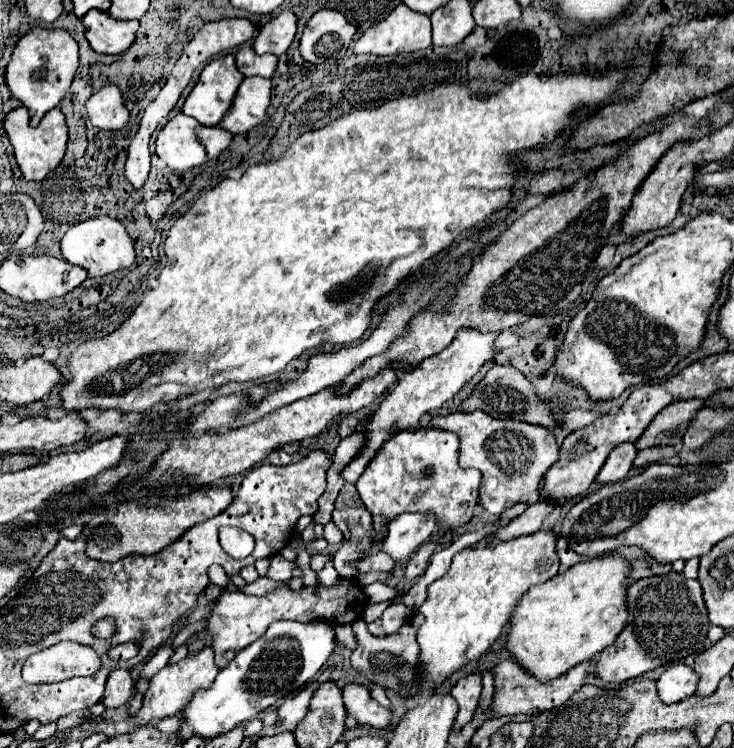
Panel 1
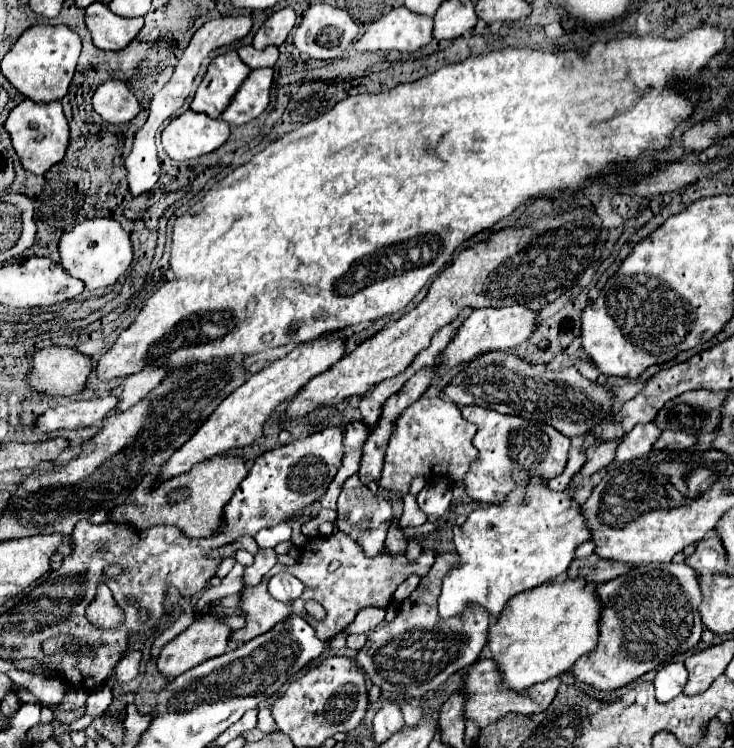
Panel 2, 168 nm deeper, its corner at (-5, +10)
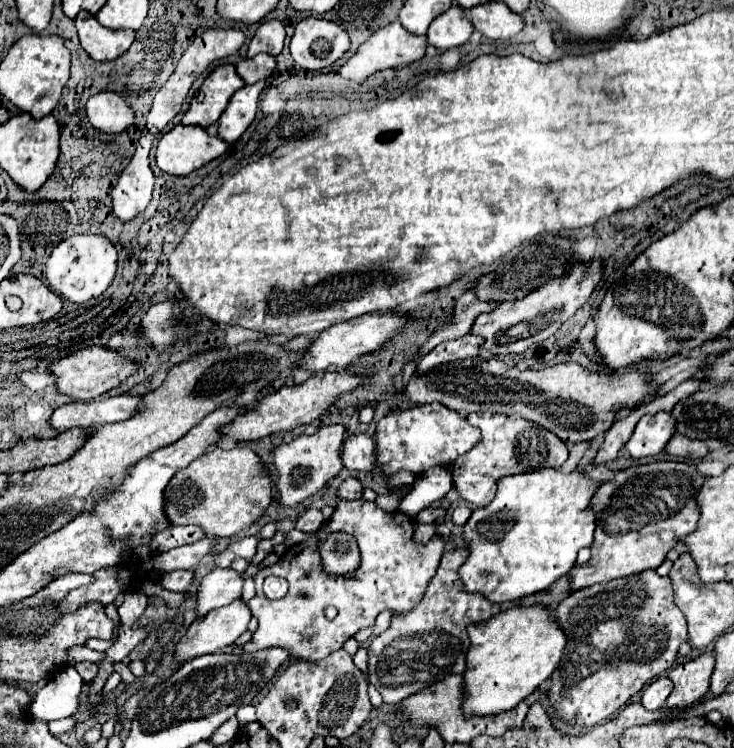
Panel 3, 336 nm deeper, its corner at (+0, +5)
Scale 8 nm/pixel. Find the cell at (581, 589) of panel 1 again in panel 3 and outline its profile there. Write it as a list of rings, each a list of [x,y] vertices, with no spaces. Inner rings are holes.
[[[510,607],[486,623],[470,625],[470,649],[464,671],[464,713],[496,715],[516,707],[542,681],[546,681],[562,661],[566,633],[558,627],[548,607]]]

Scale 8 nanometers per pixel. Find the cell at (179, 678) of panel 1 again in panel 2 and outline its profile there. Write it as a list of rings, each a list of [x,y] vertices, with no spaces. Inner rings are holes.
[[[209,608],[199,620],[195,620],[187,630],[183,630],[177,638],[173,638],[169,644],[163,646],[159,660],[157,660],[157,668],[161,674],[167,676],[167,680],[187,672],[189,668],[197,666],[199,662],[205,662],[207,658],[219,656],[227,650],[227,640],[231,636],[231,628],[225,624],[225,614],[215,612],[213,608]]]

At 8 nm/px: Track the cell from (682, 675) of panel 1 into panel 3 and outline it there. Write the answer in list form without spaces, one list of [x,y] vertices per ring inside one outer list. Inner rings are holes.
[[[666,675],[654,679],[654,681],[648,685],[646,693],[642,695],[642,705],[644,705],[648,711],[656,711],[656,709],[664,707],[664,703],[666,703],[668,695],[672,693],[672,689],[674,689],[674,683],[672,683]]]

